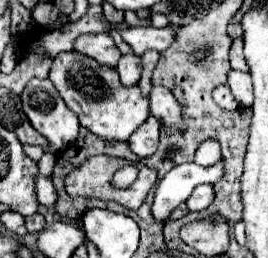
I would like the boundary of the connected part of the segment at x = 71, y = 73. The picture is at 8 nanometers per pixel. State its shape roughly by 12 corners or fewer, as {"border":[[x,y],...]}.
{"border":[[60,52],[50,80],[80,124],[128,140],[148,98],[114,68]]}

